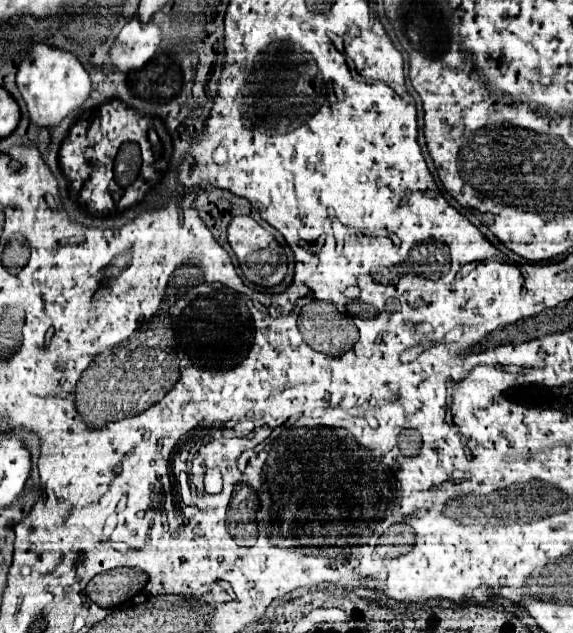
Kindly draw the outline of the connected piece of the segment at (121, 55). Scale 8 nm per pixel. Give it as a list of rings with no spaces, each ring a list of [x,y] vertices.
[[[137,16],[131,18],[111,44],[109,56],[113,70],[127,74],[143,68],[155,54],[159,42],[161,32],[155,24],[141,24]]]

